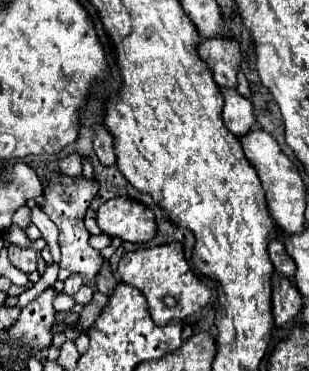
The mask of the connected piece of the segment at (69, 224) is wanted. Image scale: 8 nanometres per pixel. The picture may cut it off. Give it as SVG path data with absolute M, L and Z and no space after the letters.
M34 162L32 166L36 168L36 172L38 172L40 178L46 176L46 180L48 180L48 186L44 186L46 204L42 206L42 210L52 218L52 222L60 230L60 238L58 238L58 244L60 244L60 250L62 250L60 268L66 268L70 272L82 274L84 282L96 282L96 278L98 278L98 274L100 274L100 270L104 266L104 258L102 258L100 250L94 250L88 244L90 234L84 230L82 218L84 218L84 214L86 214L92 198L98 192L98 184L94 180L86 180L82 176L76 176L76 178L62 176L56 170L50 170L44 162Z

